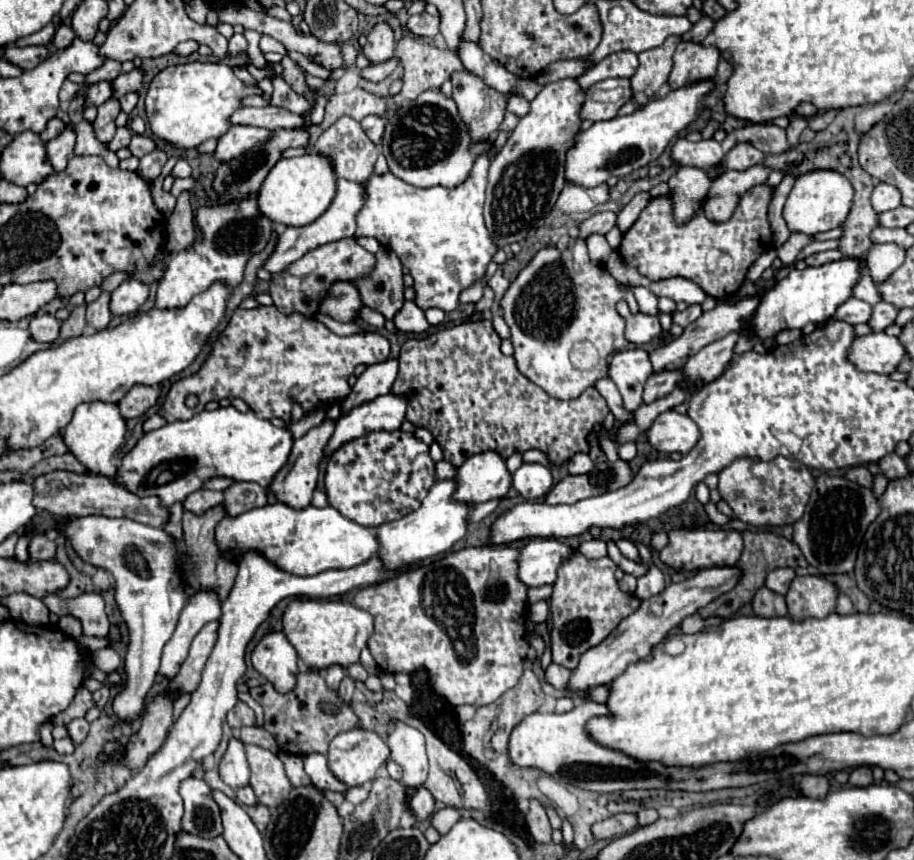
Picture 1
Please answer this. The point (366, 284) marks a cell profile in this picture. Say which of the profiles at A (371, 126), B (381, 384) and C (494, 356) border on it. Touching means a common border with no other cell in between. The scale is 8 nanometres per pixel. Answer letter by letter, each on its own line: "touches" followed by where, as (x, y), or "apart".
A: apart
B: apart
C: apart

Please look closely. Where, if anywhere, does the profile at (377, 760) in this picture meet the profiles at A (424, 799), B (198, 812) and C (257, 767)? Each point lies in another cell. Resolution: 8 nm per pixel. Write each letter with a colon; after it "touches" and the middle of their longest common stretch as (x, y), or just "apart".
A: apart
B: apart
C: apart

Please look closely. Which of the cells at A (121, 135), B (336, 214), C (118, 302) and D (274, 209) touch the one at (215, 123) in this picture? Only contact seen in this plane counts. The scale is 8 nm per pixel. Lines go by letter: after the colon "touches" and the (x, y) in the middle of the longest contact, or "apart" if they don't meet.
A: apart
B: apart
C: apart
D: apart

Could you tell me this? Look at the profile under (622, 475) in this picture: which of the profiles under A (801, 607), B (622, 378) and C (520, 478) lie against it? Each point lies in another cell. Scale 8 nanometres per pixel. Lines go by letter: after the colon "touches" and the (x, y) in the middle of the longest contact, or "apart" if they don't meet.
A: apart
B: apart
C: touches (548, 492)

